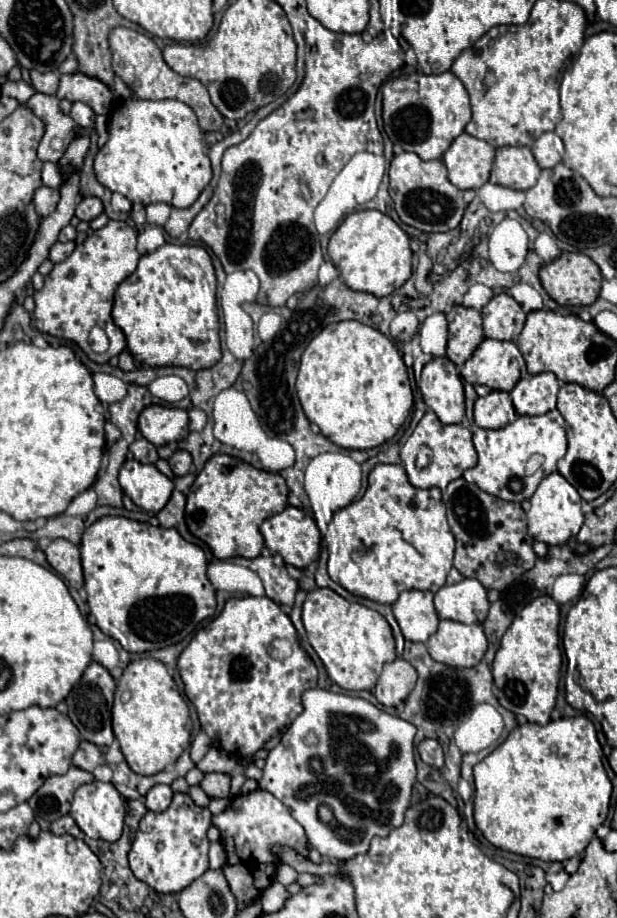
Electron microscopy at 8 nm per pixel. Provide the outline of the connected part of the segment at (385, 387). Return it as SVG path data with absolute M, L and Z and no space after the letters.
M339 321L337 329L325 327L311 339L301 355L295 387L307 419L343 449L373 449L389 441L413 409L413 391L401 353L379 329L359 321Z

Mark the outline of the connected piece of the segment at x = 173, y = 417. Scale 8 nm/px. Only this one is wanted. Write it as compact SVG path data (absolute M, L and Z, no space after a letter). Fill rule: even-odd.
M149 405L139 415L139 433L155 447L179 443L189 435L187 411L167 405Z

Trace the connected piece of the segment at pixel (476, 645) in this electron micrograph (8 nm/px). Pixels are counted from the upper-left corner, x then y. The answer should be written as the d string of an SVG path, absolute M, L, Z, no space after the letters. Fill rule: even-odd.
M439 621L437 633L427 641L429 655L449 667L475 667L487 651L487 637L481 625L465 625L457 621Z

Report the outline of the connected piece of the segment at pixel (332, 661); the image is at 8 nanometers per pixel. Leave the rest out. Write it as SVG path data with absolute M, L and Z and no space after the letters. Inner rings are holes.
M313 589L302 606L302 622L307 639L321 657L327 675L347 691L371 691L387 661L395 659L395 639L389 623L361 603L349 603L333 589Z

